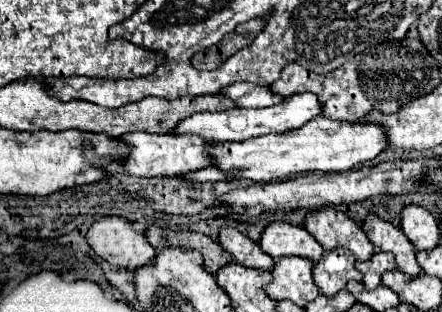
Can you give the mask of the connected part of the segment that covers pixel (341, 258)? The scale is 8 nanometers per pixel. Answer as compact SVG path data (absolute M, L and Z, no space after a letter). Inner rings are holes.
M336 248L330 252L326 250L312 270L314 282L320 292L324 296L334 296L344 290L350 280L362 282L362 272L354 268L354 262L356 258L348 248Z

